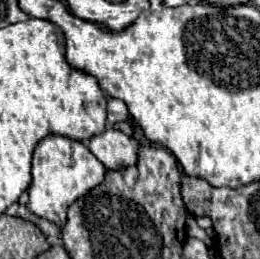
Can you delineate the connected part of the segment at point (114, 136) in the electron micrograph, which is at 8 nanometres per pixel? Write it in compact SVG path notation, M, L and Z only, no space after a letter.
M108 127L104 133L88 141L88 149L106 169L126 169L136 163L138 141L126 137L122 131Z

